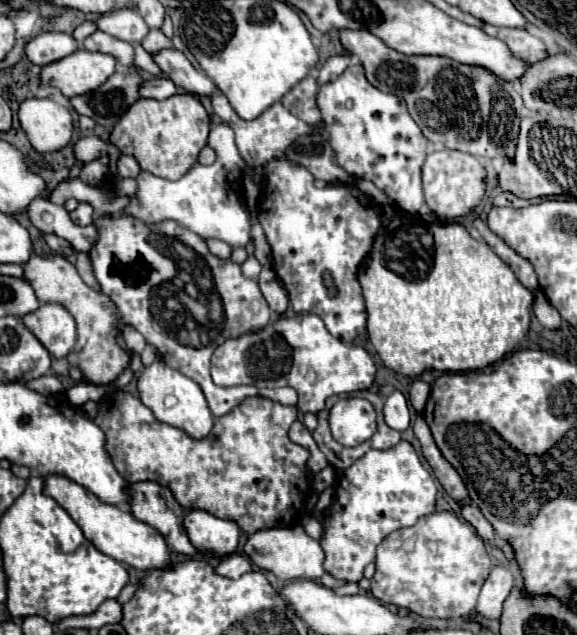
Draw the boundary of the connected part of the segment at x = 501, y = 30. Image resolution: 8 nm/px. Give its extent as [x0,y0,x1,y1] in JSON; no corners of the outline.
[481,23,549,65]

